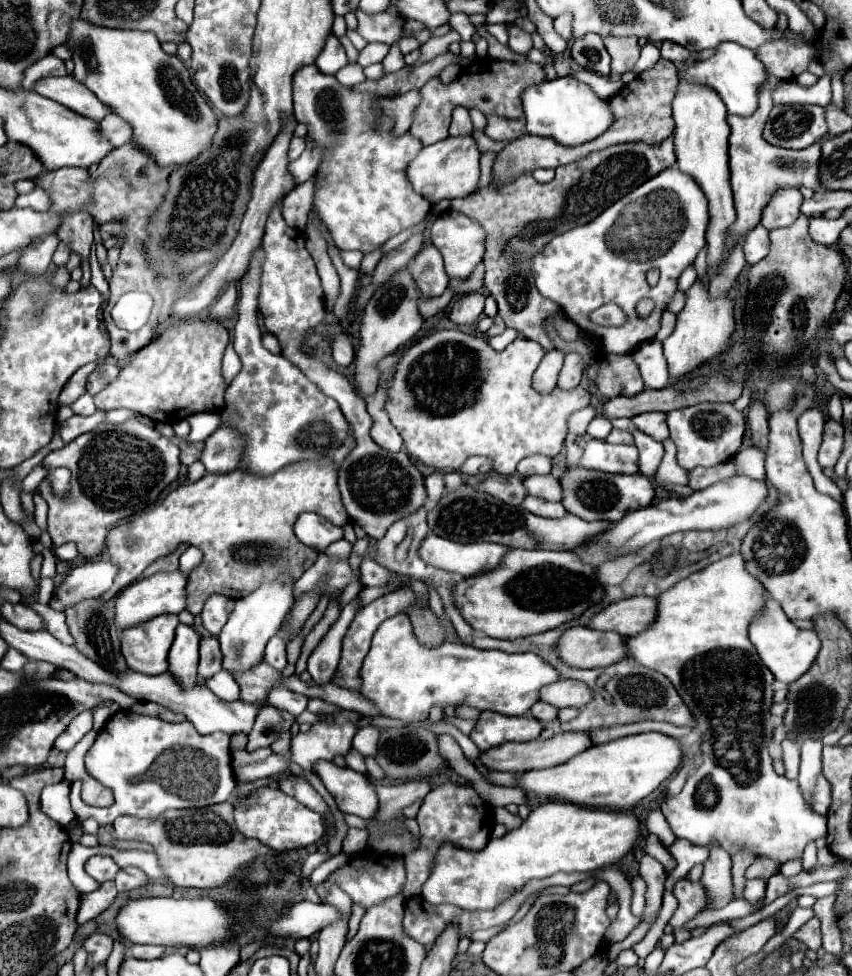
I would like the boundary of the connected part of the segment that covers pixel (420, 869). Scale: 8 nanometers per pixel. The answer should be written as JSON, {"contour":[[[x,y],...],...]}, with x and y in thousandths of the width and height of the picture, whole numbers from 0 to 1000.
{"contour":[[[519,803],[514,807],[509,807],[507,811],[502,811],[498,816],[498,822],[493,826],[491,832],[491,844],[493,844],[493,869],[479,877],[474,877],[477,883],[477,906],[474,906],[474,920],[486,920],[493,916],[495,906],[500,904],[500,900],[505,898],[509,879],[514,875],[514,869],[521,863],[533,865],[535,869],[542,871],[566,871],[573,861],[575,861],[575,846],[580,846],[580,834],[575,832],[577,826],[573,822],[568,822],[568,818],[552,805],[538,805],[538,803]]]}

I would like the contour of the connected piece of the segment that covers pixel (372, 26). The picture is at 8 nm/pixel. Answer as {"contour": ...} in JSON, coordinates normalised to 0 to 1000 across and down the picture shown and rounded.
{"contour":[[[458,6],[453,12],[439,14],[439,16],[434,16],[425,10],[418,10],[418,16],[420,16],[418,33],[430,43],[451,43],[451,45],[460,47],[474,35],[477,18],[465,10],[465,6]]]}

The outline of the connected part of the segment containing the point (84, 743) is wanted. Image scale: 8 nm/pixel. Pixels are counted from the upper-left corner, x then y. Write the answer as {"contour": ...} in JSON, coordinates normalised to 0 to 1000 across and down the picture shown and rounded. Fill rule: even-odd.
{"contour":[[[107,748],[92,760],[92,764],[87,764],[80,775],[77,775],[77,799],[89,799],[89,797],[99,797],[101,795],[101,785],[99,785],[99,773],[103,770],[103,766],[108,764],[115,750]]]}

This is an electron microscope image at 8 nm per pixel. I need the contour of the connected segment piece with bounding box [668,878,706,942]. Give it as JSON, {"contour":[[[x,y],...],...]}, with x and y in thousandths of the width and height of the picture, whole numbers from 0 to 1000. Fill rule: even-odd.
{"contour":[[[796,902],[791,908],[791,918],[796,920],[796,932],[791,934],[791,939],[786,941],[786,949],[791,951],[791,959],[796,965],[808,963],[810,955],[800,953],[800,949],[815,941],[822,932],[829,930],[829,918],[826,918],[826,910],[822,908],[822,904],[810,904],[810,902]]]}

